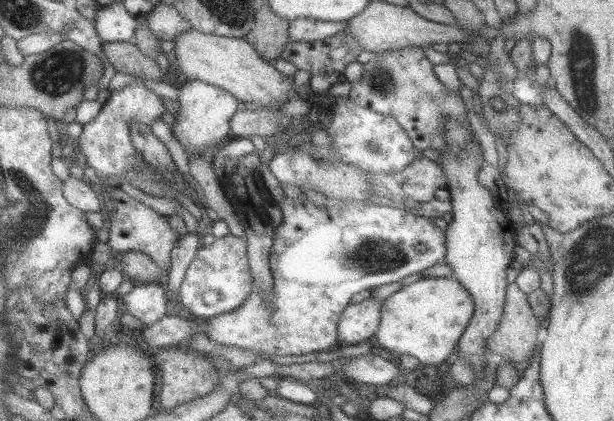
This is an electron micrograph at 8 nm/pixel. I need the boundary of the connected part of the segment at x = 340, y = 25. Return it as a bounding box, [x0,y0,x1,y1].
[287,17,346,43]

